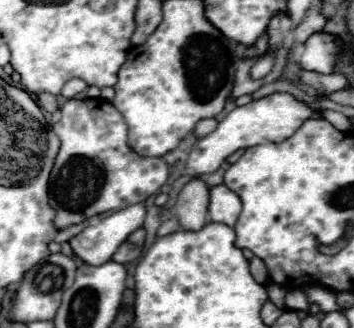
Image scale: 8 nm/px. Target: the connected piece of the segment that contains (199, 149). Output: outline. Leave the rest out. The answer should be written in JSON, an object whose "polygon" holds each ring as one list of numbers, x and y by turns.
{"polygon":[[273,93,263,99,251,101,243,107,235,107,217,125,217,129,211,135,199,139,193,145,187,165,195,171,195,175,209,175,219,169,221,161,225,161,231,153,235,153,239,149,247,149,247,147,253,147,253,145,259,145,265,141,281,143,281,141,289,139,311,117,313,117,313,109,307,103,295,99,291,93]]}

